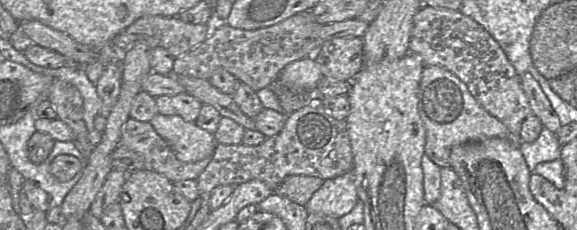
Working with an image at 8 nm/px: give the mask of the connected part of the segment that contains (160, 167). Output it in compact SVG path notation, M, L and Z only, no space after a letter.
M130 117L122 127L120 144L143 156L143 169L155 171L171 182L196 180L211 159L190 163L180 161L150 122Z

